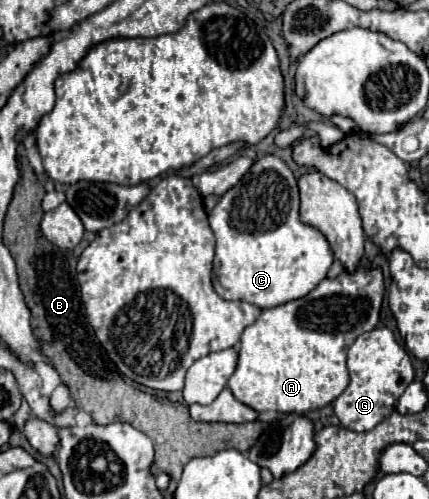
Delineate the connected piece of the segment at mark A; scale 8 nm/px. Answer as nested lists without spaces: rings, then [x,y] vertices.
[[[367,260],[361,262],[361,268],[355,274],[341,272],[335,280],[325,278],[307,296],[263,310],[257,322],[245,328],[239,340],[237,368],[229,378],[229,390],[239,402],[251,406],[257,412],[277,410],[307,414],[331,404],[347,388],[347,350],[361,334],[377,326],[383,300],[383,274],[381,270],[367,270],[365,262]]]

